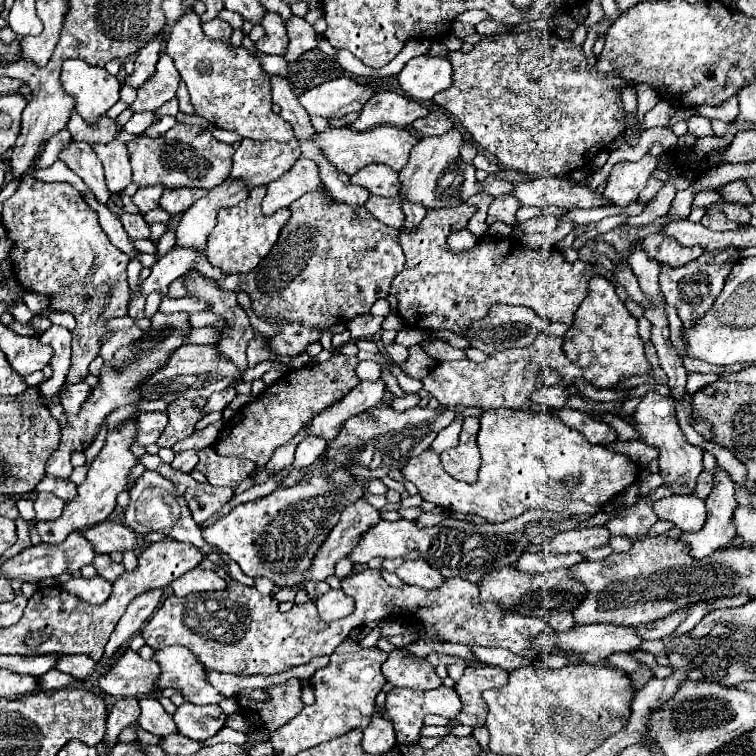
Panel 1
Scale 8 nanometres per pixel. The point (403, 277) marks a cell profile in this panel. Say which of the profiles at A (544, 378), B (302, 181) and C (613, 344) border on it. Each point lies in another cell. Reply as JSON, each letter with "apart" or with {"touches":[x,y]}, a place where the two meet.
{"A":{"touches":[559,322]},"B":"apart","C":{"touches":[582,300]}}

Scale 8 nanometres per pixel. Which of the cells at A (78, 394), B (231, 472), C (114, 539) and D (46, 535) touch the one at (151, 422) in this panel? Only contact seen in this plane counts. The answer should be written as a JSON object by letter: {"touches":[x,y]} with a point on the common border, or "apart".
{"A":"apart","B":"apart","C":"apart","D":{"touches":[136,430]}}

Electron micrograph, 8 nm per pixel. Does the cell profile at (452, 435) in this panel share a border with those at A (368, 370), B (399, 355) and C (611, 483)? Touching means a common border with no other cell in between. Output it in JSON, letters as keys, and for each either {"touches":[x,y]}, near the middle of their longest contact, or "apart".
{"A":"apart","B":"apart","C":{"touches":[433,452]}}

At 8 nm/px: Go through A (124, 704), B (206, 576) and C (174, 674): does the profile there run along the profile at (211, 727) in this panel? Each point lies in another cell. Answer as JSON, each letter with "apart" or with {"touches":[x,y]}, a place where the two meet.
{"A":"apart","B":"apart","C":{"touches":[200,704]}}

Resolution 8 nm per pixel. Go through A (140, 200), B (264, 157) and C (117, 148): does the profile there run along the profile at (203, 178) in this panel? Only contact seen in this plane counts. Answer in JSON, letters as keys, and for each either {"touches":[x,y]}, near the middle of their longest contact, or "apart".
{"A":{"touches":[153,184]},"B":{"touches":[231,164]},"C":{"touches":[129,162]}}

